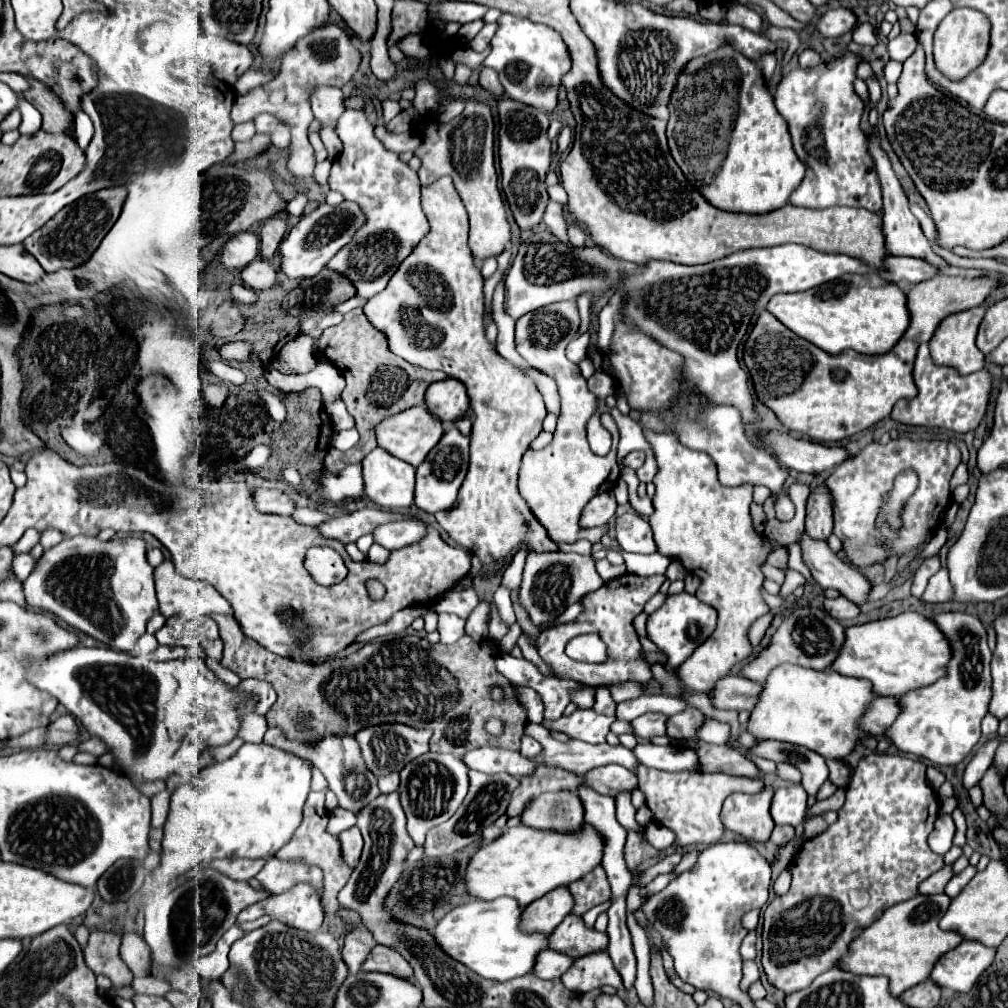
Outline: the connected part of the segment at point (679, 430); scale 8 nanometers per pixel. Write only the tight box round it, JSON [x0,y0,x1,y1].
[673,407,795,521]

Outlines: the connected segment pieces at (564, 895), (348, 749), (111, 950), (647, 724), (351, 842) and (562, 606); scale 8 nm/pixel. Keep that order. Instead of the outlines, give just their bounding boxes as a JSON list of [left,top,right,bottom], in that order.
[[525,887,573,933],[265,727,381,815],[85,931,133,987],[631,713,665,739],[339,827,363,869],[523,553,603,631]]

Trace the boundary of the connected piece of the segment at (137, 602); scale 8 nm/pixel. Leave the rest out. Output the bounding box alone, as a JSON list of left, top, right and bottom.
[23,535,157,651]

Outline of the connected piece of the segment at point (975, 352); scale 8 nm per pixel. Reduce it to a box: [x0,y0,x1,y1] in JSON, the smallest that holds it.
[929,305,987,375]

